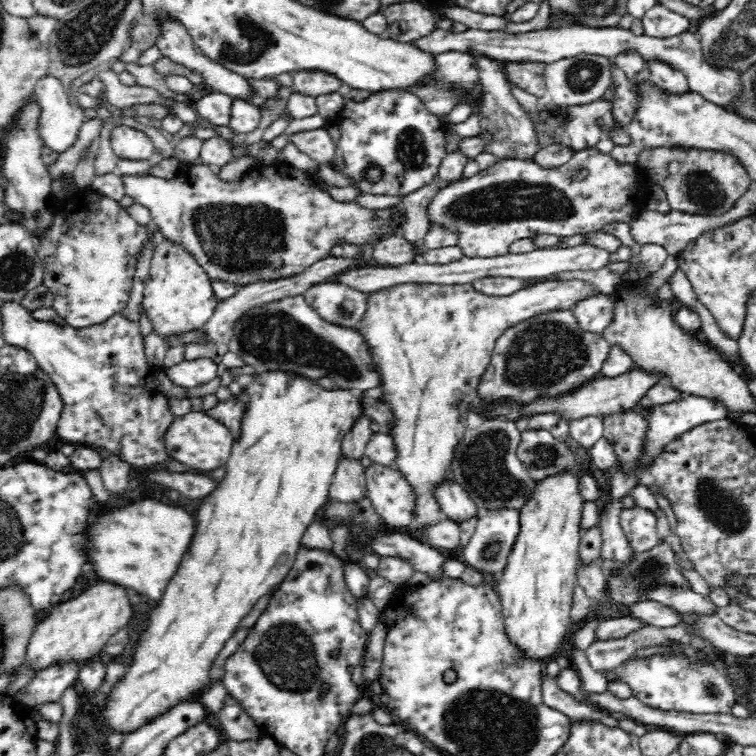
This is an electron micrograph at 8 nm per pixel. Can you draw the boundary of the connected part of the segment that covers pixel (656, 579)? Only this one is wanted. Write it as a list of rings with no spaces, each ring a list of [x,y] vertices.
[[[664,542],[658,543],[650,550],[642,553],[634,553],[624,563],[618,564],[612,571],[604,571],[606,574],[604,587],[604,602],[610,601],[610,604],[622,604],[629,609],[632,606],[639,605],[640,602],[648,600],[648,593],[651,590],[658,590],[664,585],[668,585],[670,589],[690,590],[688,580],[684,578],[684,574],[678,568],[679,560],[674,554],[674,550]]]

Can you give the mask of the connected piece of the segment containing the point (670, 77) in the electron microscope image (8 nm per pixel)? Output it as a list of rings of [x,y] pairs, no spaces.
[[[647,62],[652,76],[652,84],[667,96],[690,94],[688,80],[681,70],[674,69],[664,62]]]

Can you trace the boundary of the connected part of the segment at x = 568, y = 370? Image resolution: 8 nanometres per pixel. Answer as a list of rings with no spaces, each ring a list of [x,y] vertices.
[[[552,310],[513,323],[494,342],[488,368],[480,376],[479,398],[518,398],[532,402],[541,395],[570,391],[601,372],[611,344],[603,334],[582,330],[572,310]]]

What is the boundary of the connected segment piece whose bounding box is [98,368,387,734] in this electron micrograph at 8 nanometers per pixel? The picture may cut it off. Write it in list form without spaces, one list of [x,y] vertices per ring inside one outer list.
[[[260,368],[252,374],[251,384],[246,385],[241,393],[241,396],[247,399],[247,409],[242,417],[240,438],[235,442],[231,450],[231,456],[224,462],[226,464],[225,477],[203,499],[204,502],[202,502],[202,506],[196,514],[196,538],[192,540],[192,550],[188,550],[188,554],[184,554],[184,562],[180,564],[180,570],[174,574],[174,578],[170,579],[170,584],[164,592],[164,598],[158,601],[158,606],[152,610],[148,628],[142,632],[142,636],[138,638],[138,644],[134,648],[134,654],[132,654],[134,660],[128,666],[124,678],[120,682],[116,682],[116,686],[112,688],[112,694],[106,698],[106,708],[98,716],[98,724],[102,720],[106,720],[106,726],[112,728],[118,734],[134,733],[135,730],[142,729],[144,725],[151,724],[152,721],[163,717],[163,714],[170,713],[176,705],[183,704],[184,701],[197,699],[198,695],[196,694],[210,686],[212,666],[215,665],[216,658],[219,657],[226,641],[238,630],[240,623],[252,610],[254,604],[258,604],[258,600],[262,596],[265,596],[286,578],[294,565],[296,554],[301,548],[304,531],[314,522],[314,518],[320,515],[322,508],[329,501],[329,486],[340,462],[340,446],[344,436],[352,430],[359,418],[366,417],[368,421],[371,421],[367,414],[363,414],[363,406],[367,405],[366,400],[369,393],[374,394],[374,399],[380,401],[380,404],[386,404],[386,395],[383,394],[383,391],[380,393],[379,389],[371,392],[346,389],[339,389],[338,392],[326,392],[316,381],[296,373],[268,371]]]

